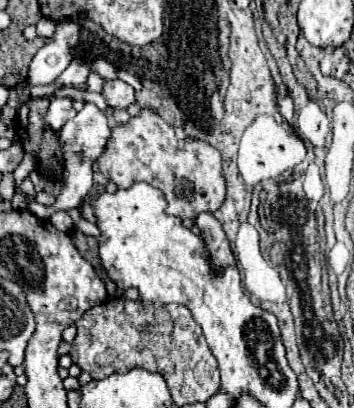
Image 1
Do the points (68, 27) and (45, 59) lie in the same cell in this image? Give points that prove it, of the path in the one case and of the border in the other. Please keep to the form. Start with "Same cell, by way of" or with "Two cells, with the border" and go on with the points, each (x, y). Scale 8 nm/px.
Same cell, by way of (51, 50), (43, 56)

